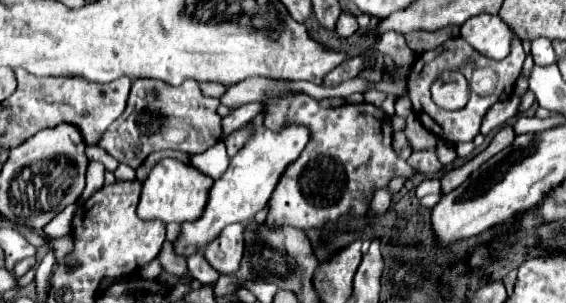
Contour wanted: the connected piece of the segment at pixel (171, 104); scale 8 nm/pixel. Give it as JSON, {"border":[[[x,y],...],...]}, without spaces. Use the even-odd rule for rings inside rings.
{"border":[[[134,80],[126,110],[102,134],[102,140],[98,140],[98,146],[104,148],[110,156],[114,156],[118,162],[128,164],[130,168],[138,168],[148,154],[162,148],[176,148],[186,154],[200,154],[220,140],[222,128],[220,128],[220,118],[216,116],[218,104],[220,100],[202,96],[200,84],[194,80],[186,80],[178,88],[170,88],[168,84],[162,84],[160,80]],[[170,126],[182,128],[186,132],[186,140],[180,144],[164,142],[158,132]]]}

